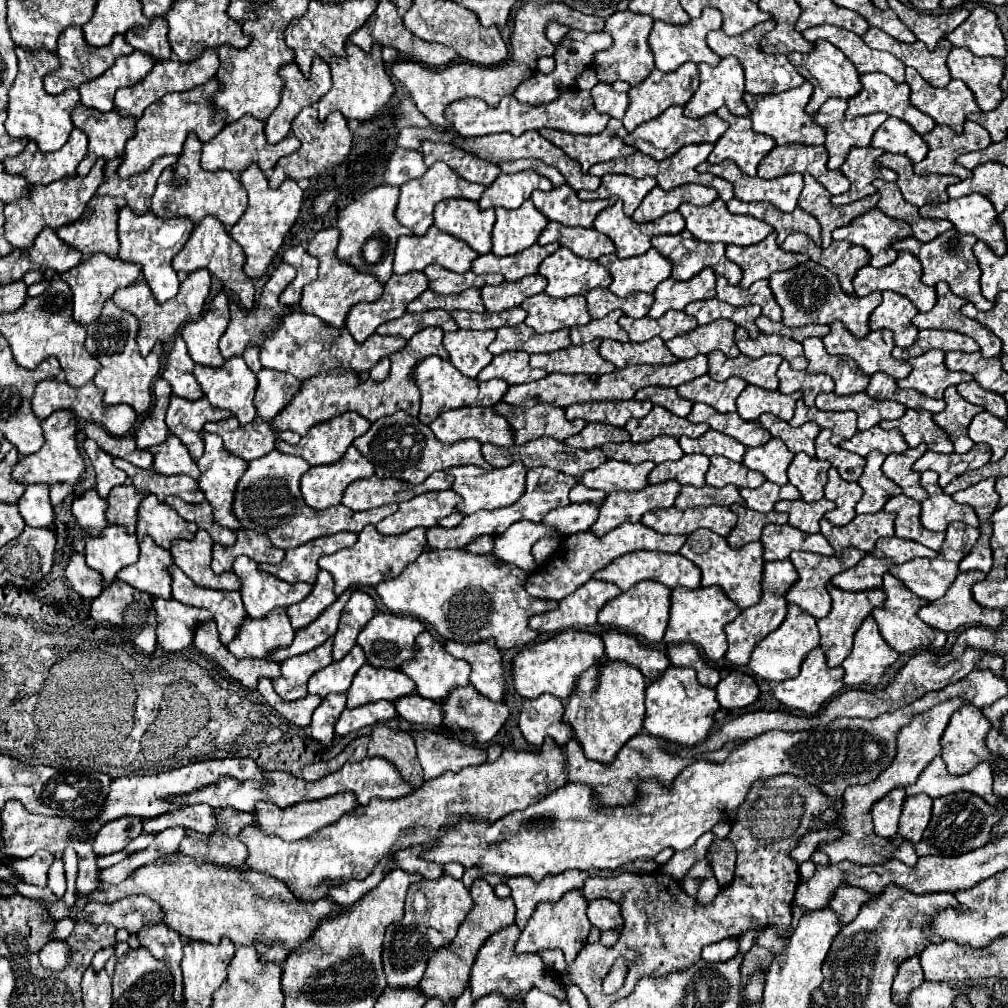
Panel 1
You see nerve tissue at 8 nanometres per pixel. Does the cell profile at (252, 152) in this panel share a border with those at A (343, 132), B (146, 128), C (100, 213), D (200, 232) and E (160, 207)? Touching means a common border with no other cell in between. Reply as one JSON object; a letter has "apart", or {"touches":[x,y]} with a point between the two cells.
{"A":{"touches":[290,153]},"B":{"touches":[215,134]},"C":"apart","D":"apart","E":{"touches":[213,170]}}

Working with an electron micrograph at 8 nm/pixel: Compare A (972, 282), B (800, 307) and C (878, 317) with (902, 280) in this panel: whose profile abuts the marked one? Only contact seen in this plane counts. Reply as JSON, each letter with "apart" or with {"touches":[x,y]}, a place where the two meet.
{"A":{"touches":[920,266]},"B":{"touches":[867,294]},"C":{"touches":[904,296]}}

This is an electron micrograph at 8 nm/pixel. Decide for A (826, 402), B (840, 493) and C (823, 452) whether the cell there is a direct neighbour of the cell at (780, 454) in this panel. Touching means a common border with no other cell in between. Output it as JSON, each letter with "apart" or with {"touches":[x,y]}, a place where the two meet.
{"A":"apart","B":"apart","C":"apart"}

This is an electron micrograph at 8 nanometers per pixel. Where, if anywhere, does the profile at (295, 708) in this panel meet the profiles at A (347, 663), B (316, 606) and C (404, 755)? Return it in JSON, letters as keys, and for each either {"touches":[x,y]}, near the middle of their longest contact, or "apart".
{"A":{"touches":[315,694]},"B":"apart","C":"apart"}

